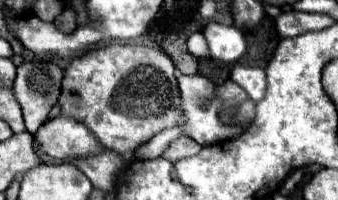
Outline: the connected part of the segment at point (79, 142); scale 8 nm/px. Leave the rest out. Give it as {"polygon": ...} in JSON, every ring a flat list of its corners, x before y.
{"polygon":[[65,116,47,120,37,130,35,142,41,156,59,162,71,158,85,158,103,150,103,146,97,144,93,134,85,126,81,126,81,122,75,122]]}

